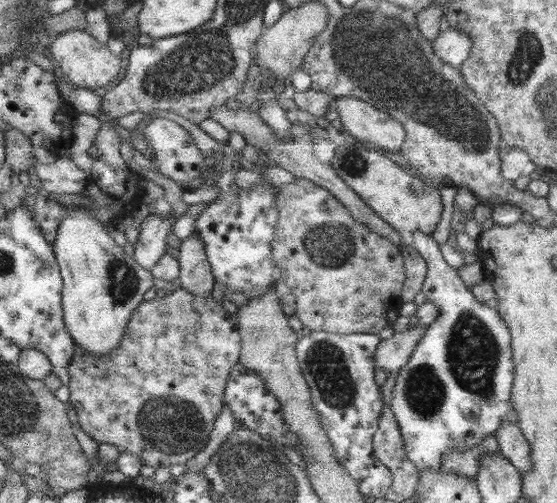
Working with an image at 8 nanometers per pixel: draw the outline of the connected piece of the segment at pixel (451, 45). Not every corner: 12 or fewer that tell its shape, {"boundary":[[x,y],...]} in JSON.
{"boundary":[[459,29],[441,31],[432,45],[443,63],[458,69],[471,52]]}

